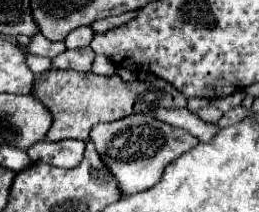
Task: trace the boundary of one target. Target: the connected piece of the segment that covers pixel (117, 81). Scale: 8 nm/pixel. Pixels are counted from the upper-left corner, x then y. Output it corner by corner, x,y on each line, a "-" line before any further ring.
50,69
34,81
32,93
52,111
54,123
46,135
48,141
64,141
64,139
88,141
88,133
96,123
118,121
136,113
152,113
158,107
186,109
188,103
188,99
176,87
172,87
162,79
154,81
136,79
126,83
118,75
96,75
92,71
78,73
78,71

